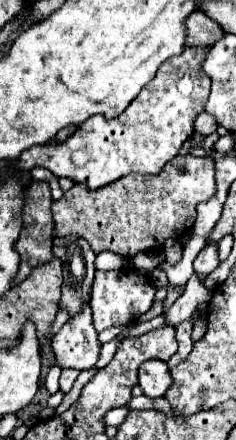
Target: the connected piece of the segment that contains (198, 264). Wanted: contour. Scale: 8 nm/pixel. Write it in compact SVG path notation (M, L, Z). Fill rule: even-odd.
M208 243L198 253L198 257L194 259L194 271L196 273L202 273L202 275L212 273L218 265L220 265L220 261L218 261L218 245L216 243Z

